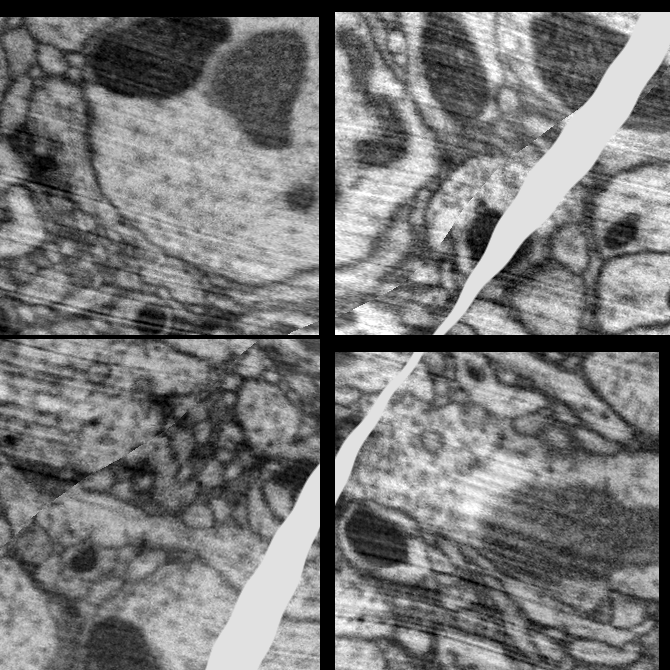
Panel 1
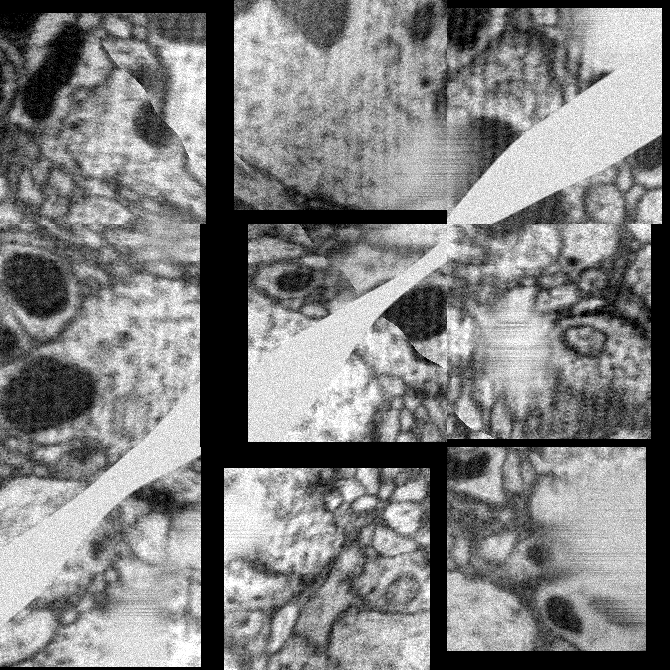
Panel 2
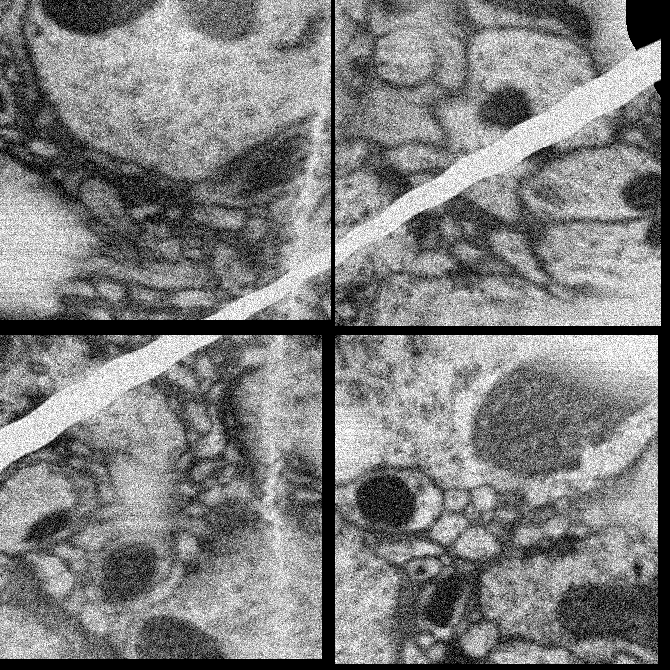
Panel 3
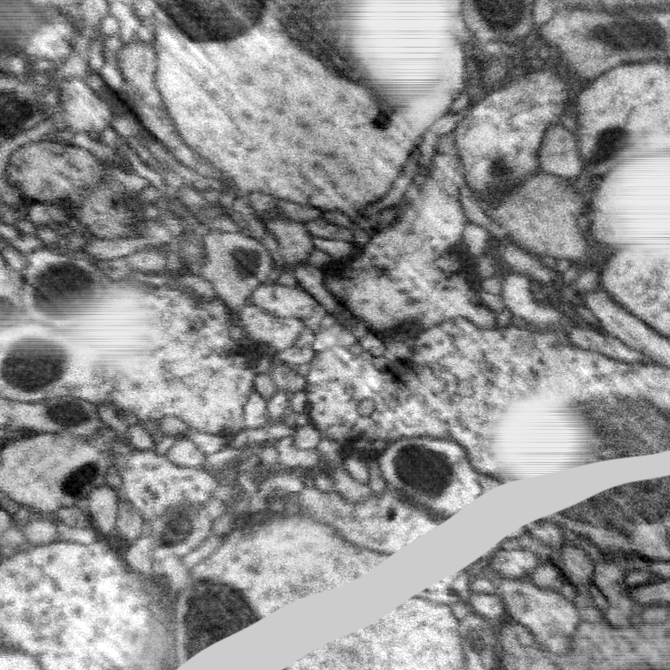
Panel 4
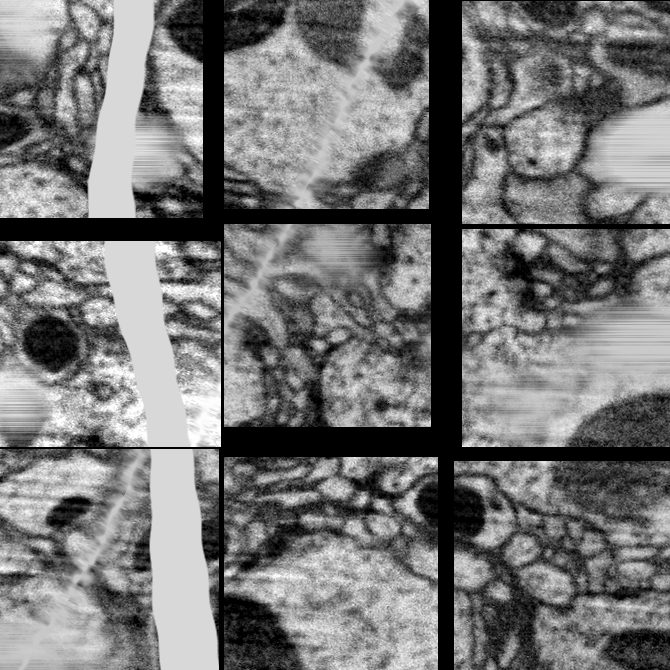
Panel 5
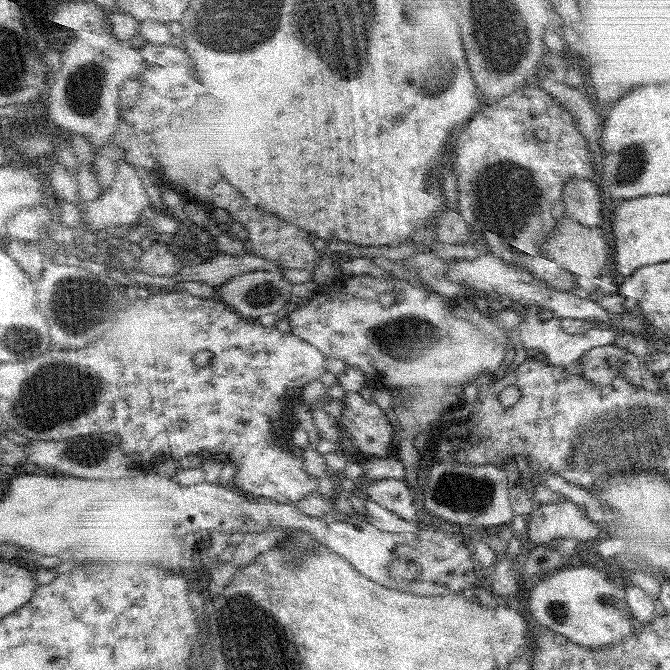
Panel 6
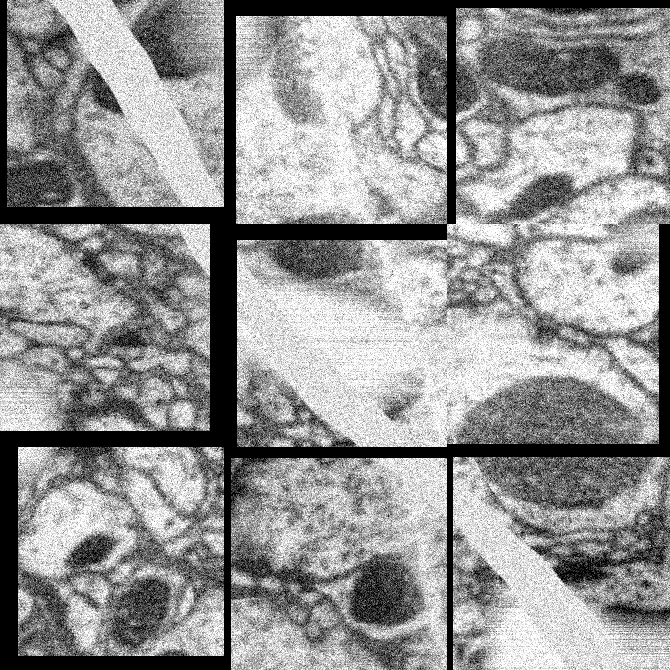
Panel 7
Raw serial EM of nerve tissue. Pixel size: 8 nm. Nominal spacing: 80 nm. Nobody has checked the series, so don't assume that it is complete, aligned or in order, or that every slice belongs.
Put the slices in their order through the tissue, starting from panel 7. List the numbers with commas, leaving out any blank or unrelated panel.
7, 3, 5, 4, 1, 6, 2

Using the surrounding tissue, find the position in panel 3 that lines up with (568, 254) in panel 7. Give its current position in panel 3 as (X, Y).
(585, 234)

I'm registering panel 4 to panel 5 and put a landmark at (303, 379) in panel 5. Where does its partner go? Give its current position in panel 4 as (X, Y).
(281, 384)

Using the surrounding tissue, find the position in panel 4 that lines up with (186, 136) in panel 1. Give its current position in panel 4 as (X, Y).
(268, 74)

